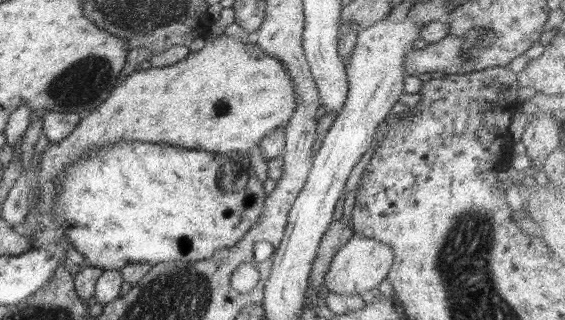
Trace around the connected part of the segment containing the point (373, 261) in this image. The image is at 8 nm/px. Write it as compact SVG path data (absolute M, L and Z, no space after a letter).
M355 233L349 242L335 254L324 276L327 290L338 294L355 294L362 296L367 290L373 290L387 279L394 259L393 249L368 237Z

